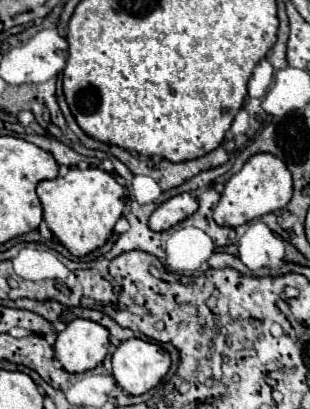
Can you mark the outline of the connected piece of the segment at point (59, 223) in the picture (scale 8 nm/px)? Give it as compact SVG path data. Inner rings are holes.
M69 168L65 176L41 182L37 186L37 196L43 204L43 222L47 228L73 256L79 258L91 254L107 242L115 222L123 214L127 190L117 182L115 174L105 170Z

